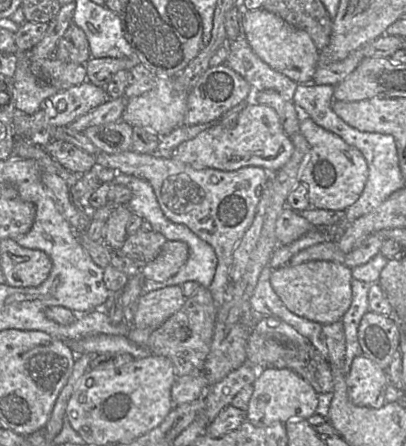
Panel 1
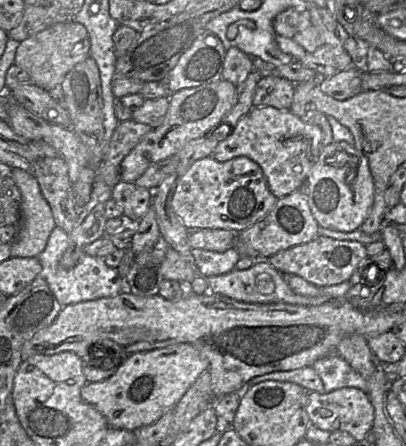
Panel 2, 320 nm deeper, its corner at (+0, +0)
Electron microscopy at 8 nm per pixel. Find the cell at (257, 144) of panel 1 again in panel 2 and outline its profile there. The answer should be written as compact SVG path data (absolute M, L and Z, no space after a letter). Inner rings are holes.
M254 107L238 121L228 137L216 146L210 156L219 162L239 156L250 158L261 167L271 193L279 199L303 188L319 156L321 140L321 129L303 122L289 108Z

